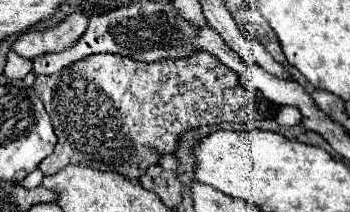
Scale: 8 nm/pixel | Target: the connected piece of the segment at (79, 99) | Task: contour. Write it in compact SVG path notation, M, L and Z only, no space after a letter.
M193 53L191 57L185 57L185 59L163 59L163 61L155 61L155 63L139 63L139 61L133 61L131 57L121 57L121 55L89 55L77 63L73 63L71 67L51 75L49 79L35 79L35 85L33 85L33 91L37 93L37 97L43 101L45 105L45 111L49 113L51 121L53 121L53 129L55 129L55 135L57 135L57 145L55 145L55 151L53 155L49 155L47 159L41 161L39 169L43 171L43 175L53 175L57 171L61 171L63 167L67 165L89 165L89 167L95 167L95 169L101 169L101 171L115 171L115 173L121 173L123 177L131 179L131 181L137 181L145 169L149 165L155 165L159 155L163 153L173 153L175 147L177 147L177 139L183 131L189 131L189 129L195 129L195 127L203 127L203 125L215 125L215 123L221 123L227 119L227 123L249 123L251 121L251 115L249 115L249 103L253 101L255 93L251 91L245 91L243 85L239 83L239 77L235 71L231 71L229 67L225 67L217 57L209 55L209 53Z

